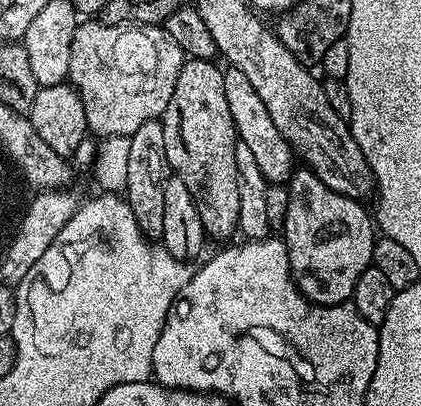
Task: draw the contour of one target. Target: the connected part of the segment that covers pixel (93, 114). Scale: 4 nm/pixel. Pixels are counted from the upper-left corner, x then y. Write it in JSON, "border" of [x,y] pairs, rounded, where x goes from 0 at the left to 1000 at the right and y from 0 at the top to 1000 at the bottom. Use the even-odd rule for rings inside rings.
{"border":[[[238,49],[195,52],[178,79],[178,99],[169,99],[162,200],[197,246],[211,330],[233,330],[240,345],[271,335],[304,340],[321,315],[330,315],[330,305],[349,305],[349,296],[361,291],[380,293],[406,246],[406,227],[416,227],[416,197],[442,150],[435,118],[425,118],[425,108],[416,108],[416,99],[406,99],[401,81],[382,64],[257,64]]]}

